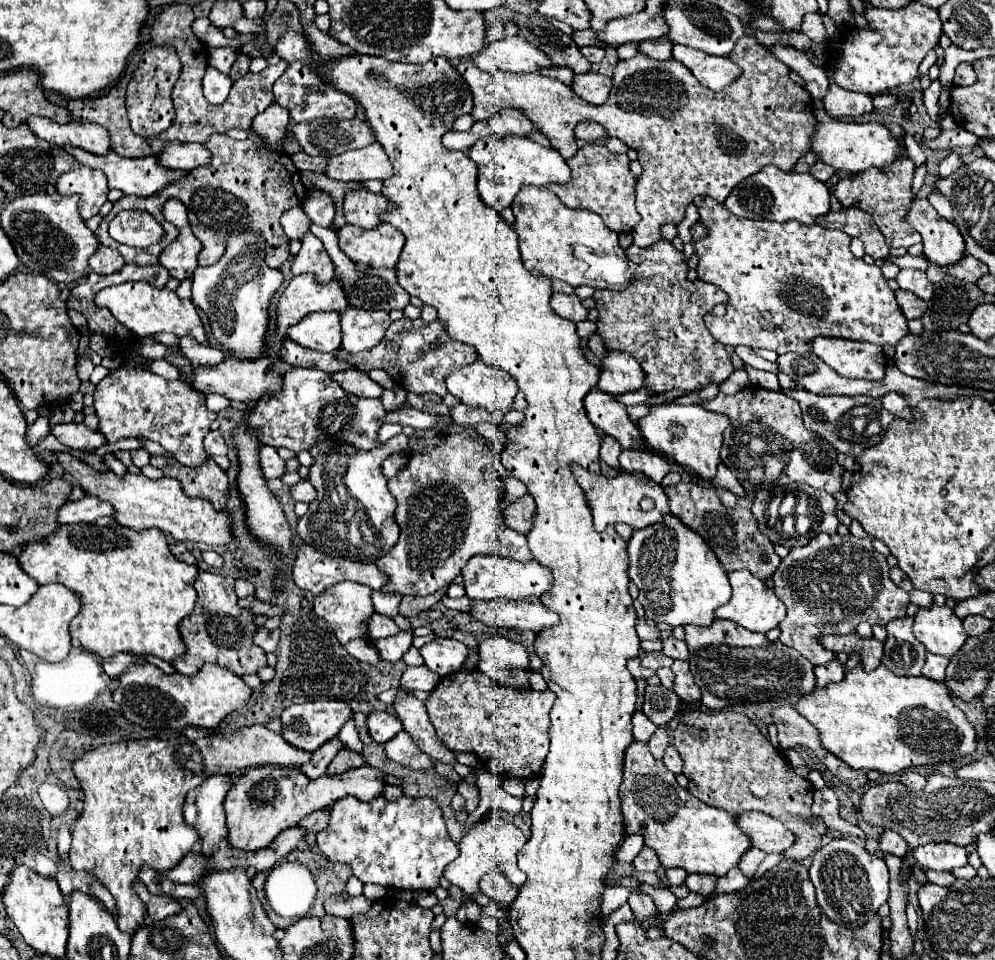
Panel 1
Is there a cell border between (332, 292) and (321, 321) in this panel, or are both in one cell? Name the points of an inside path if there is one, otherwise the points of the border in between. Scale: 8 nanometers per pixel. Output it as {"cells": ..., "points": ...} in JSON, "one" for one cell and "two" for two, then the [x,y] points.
{"cells":"two","points":[[287,337],[286,332],[289,330],[289,327],[298,324],[308,314],[331,311],[340,313]]}

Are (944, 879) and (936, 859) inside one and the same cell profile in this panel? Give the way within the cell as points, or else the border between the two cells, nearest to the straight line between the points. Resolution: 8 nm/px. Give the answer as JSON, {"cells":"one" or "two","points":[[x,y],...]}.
{"cells":"two","points":[[925,869],[932,869],[938,872],[950,872]]}

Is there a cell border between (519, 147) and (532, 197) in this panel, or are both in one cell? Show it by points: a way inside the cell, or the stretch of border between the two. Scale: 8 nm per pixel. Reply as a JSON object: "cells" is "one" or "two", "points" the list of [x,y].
{"cells":"two","points":[[511,206],[522,186],[530,185],[539,187],[539,189],[547,189]]}

